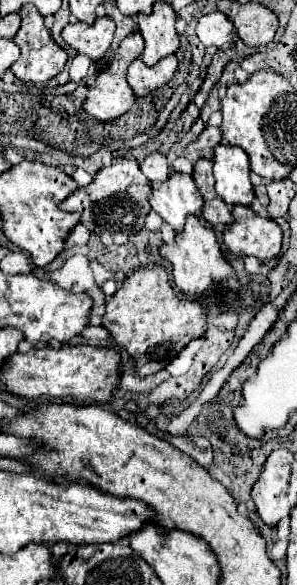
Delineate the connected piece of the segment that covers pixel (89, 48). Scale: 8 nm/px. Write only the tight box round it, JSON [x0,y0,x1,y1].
[61,16,115,60]

